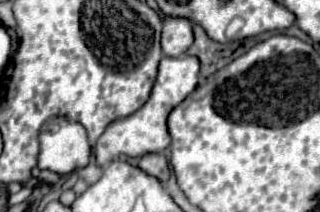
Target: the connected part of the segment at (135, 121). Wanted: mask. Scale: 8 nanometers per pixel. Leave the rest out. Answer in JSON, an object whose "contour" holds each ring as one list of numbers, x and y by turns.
{"contour":[[164,56,160,60,158,76,146,104,134,114,114,120,98,138,96,148,94,148,96,164,106,166,120,154,140,158,142,154,148,154,148,152,162,152,170,144,170,134,168,134,168,124,166,124,168,114,196,88,198,72,200,72,200,62,196,56,178,56,178,58]]}

